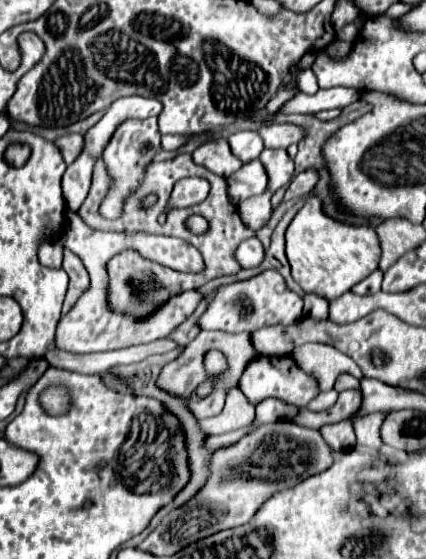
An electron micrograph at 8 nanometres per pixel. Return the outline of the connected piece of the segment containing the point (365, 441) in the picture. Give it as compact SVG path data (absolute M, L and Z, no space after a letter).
M370 413L370 415L358 417L358 419L352 423L352 427L354 427L354 431L356 431L356 441L358 441L358 445L370 447L370 449L380 449L380 447L382 447L380 435L378 435L380 419L384 419L380 413Z

